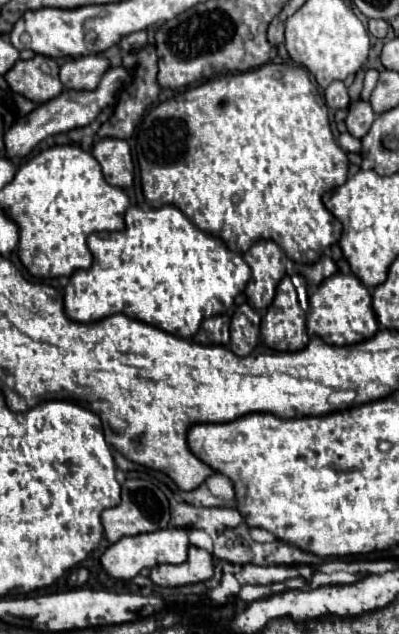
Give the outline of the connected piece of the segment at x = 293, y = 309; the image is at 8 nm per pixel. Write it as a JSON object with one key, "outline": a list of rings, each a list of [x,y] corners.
{"outline":[[[296,274],[289,279],[285,275],[281,279],[281,283],[277,285],[277,293],[275,293],[273,303],[269,305],[267,313],[261,319],[261,339],[263,339],[263,343],[267,347],[275,349],[275,351],[301,351],[307,345],[307,341],[309,341],[306,329],[306,313],[308,308],[309,297],[303,276]]]}

